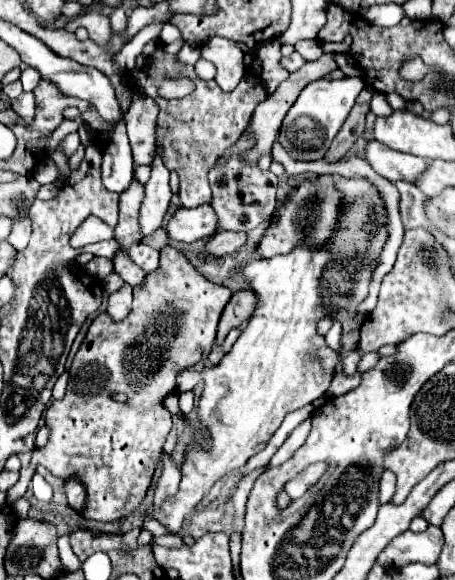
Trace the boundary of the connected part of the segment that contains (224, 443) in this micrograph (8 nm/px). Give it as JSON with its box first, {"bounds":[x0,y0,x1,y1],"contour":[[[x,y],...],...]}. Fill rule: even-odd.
{"bounds":[145,176,389,534],"contour":[[[335,176],[335,188],[343,194],[343,206],[339,210],[339,218],[333,230],[333,236],[323,246],[297,244],[293,252],[285,256],[273,256],[269,260],[253,260],[243,268],[243,276],[247,286],[255,290],[259,296],[259,306],[251,316],[247,328],[237,338],[229,354],[213,366],[211,370],[203,370],[201,378],[205,380],[205,390],[199,398],[199,418],[211,434],[209,448],[191,448],[187,452],[187,460],[181,468],[181,486],[179,492],[163,502],[161,508],[147,508],[145,514],[165,524],[173,534],[177,534],[183,526],[183,520],[195,510],[201,498],[209,492],[209,488],[227,472],[241,468],[255,452],[263,450],[271,434],[279,428],[285,414],[311,404],[319,396],[323,396],[335,376],[335,368],[339,364],[339,354],[331,350],[325,338],[317,332],[317,322],[325,316],[333,318],[333,322],[349,320],[357,314],[357,306],[367,298],[369,284],[373,278],[373,270],[377,268],[379,254],[389,238],[385,230],[385,204],[373,182],[365,178],[345,178]]]}

